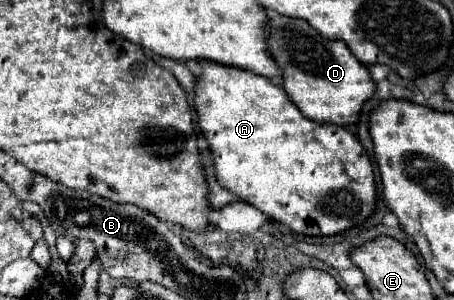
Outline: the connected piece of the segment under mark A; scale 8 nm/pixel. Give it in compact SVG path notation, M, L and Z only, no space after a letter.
M201 61L201 67L203 73L197 79L195 109L215 157L217 179L223 187L301 235L337 235L363 225L371 213L375 213L377 185L373 163L351 131L339 125L313 123L287 97L285 89L271 79L211 61Z

